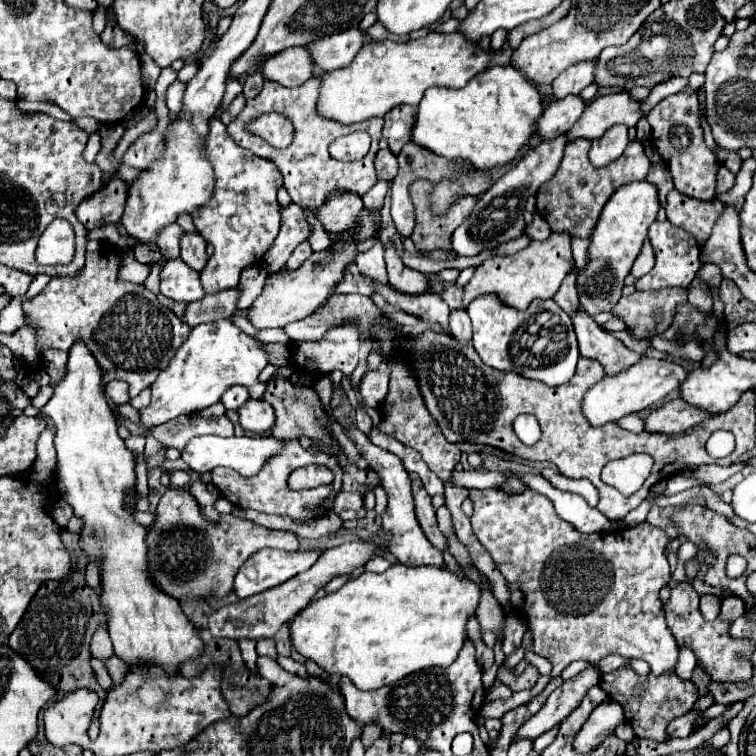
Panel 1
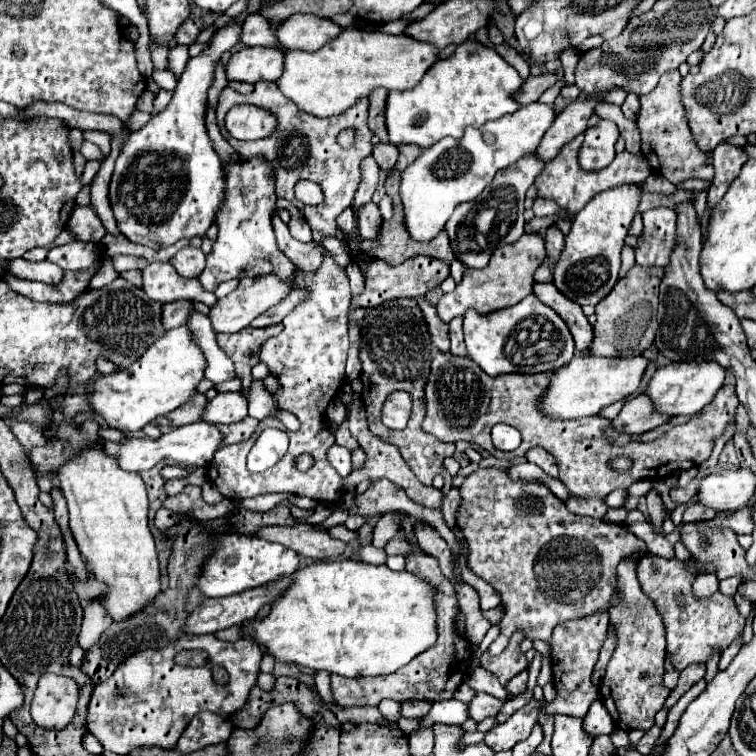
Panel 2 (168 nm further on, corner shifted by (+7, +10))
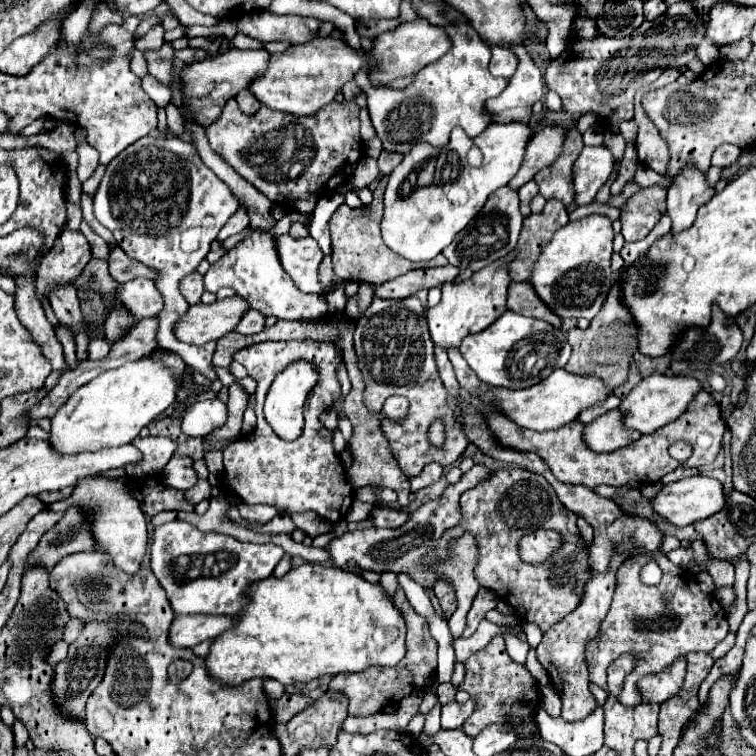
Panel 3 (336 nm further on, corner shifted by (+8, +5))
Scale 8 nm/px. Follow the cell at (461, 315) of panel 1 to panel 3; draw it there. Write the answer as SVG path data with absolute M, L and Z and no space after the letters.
M449 349L449 361L453 363L457 381L459 381L459 385L465 391L469 391L471 395L479 395L487 403L495 403L517 425L521 425L525 429L533 429L533 431L553 431L553 429L559 429L559 427L575 421L581 411L589 409L589 405L597 405L597 403L605 401L609 395L613 395L613 389L609 389L599 377L593 377L593 375L579 377L579 375L569 373L565 369L557 369L545 381L541 381L541 383L537 383L537 385L533 385L529 389L521 389L521 391L491 387L491 385L481 383L477 379L477 375L469 369L467 361L461 357L459 349Z

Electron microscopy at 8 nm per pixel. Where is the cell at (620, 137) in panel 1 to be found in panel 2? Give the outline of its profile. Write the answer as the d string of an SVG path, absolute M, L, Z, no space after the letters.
M600 120L598 126L586 130L584 144L578 154L578 164L586 172L602 170L614 160L614 144L618 140L618 126L610 120Z

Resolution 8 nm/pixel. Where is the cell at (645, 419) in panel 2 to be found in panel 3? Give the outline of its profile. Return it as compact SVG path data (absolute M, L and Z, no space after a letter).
M613 409L587 425L583 437L595 453L609 453L637 441L641 433L637 433L635 429L625 429L625 425L621 425L621 413Z

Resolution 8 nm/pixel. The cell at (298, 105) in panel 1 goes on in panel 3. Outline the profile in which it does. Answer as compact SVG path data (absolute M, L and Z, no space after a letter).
M229 99L221 117L209 125L207 135L213 151L267 195L271 203L289 203L299 213L313 211L321 195L347 183L353 165L363 157L359 105L353 101L335 101L313 117L297 119L291 113L273 111L267 105L261 105L261 109L249 117L241 113L235 99Z

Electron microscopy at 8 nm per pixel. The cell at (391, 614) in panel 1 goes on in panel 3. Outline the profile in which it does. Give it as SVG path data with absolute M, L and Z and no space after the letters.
M303 563L281 579L271 575L257 581L249 595L251 603L237 613L239 625L221 633L207 655L211 675L227 685L241 685L251 677L271 677L283 685L307 683L325 675L361 673L367 667L393 667L407 653L407 625L401 609L395 607L393 595L381 583L371 583L351 569Z

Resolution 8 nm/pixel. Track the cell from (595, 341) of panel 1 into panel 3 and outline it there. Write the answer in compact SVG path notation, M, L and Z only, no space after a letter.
M529 281L527 283L511 283L507 303L509 303L509 309L515 313L543 319L557 329L563 325L563 319L559 319L551 309L545 309L545 303L537 297L537 293L533 293L533 285L529 285Z

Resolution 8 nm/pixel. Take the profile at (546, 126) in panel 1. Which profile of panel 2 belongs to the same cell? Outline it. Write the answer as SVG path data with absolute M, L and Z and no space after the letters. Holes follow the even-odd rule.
M528 104L500 120L486 122L482 128L466 128L462 140L442 138L400 172L400 200L404 206L404 228L416 242L430 242L444 228L454 208L474 200L492 180L494 174L532 154L544 132L554 122L554 106ZM470 156L470 158L468 158Z

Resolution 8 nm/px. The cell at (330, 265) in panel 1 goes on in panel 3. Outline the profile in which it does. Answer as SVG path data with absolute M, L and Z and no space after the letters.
M243 297L217 299L211 305L193 305L187 315L177 323L177 339L191 345L205 345L217 341L235 331L241 317L249 311L249 303Z

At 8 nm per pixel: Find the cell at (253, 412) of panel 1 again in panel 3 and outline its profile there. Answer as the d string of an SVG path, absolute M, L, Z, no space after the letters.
M219 397L213 401L211 399L197 401L185 411L185 417L181 419L181 429L185 435L205 437L215 429L223 427L227 421L227 415L229 415L227 405Z

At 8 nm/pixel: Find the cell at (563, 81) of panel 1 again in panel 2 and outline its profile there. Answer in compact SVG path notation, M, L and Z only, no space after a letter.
M546 72L546 74L540 74L540 76L528 76L528 80L522 82L520 86L520 92L516 92L514 100L520 104L520 106L526 106L526 104L532 104L540 98L540 94L550 88L552 84L556 84L556 76Z

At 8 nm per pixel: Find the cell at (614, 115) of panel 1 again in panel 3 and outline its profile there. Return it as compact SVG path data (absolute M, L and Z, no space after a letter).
M551 125L551 127L541 129L535 137L531 137L527 151L525 151L525 159L521 163L521 169L509 181L509 187L519 189L527 181L531 181L539 169L553 165L553 161L561 153L565 133L567 133L567 129L557 129L557 125Z

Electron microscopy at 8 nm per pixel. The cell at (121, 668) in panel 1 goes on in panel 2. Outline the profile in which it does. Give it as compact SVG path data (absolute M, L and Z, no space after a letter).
M90 602L84 608L84 620L82 620L82 628L78 634L78 646L80 648L90 648L90 644L98 642L98 636L102 636L102 632L112 624L112 618L108 616L106 608L100 602Z

